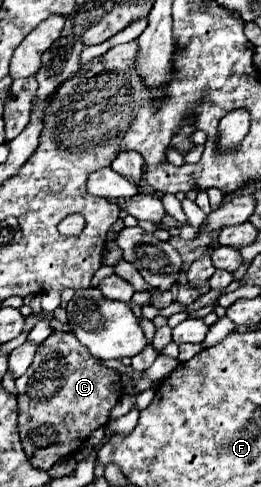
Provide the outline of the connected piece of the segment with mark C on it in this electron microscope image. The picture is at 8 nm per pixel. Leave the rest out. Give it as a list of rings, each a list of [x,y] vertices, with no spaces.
[[[53,332],[37,346],[27,374],[17,378],[19,436],[29,462],[49,470],[57,460],[83,448],[89,434],[109,420],[111,408],[121,398],[121,376],[93,358],[73,332]]]

